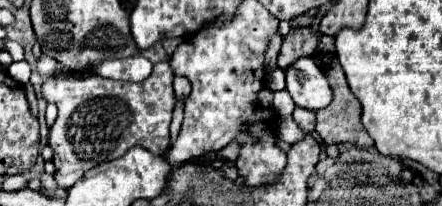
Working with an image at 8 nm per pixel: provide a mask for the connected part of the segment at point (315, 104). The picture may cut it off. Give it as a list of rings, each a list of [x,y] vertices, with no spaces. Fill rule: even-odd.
[[[299,58],[291,68],[287,68],[285,74],[287,92],[291,94],[297,106],[317,112],[331,104],[331,86],[313,58]]]

